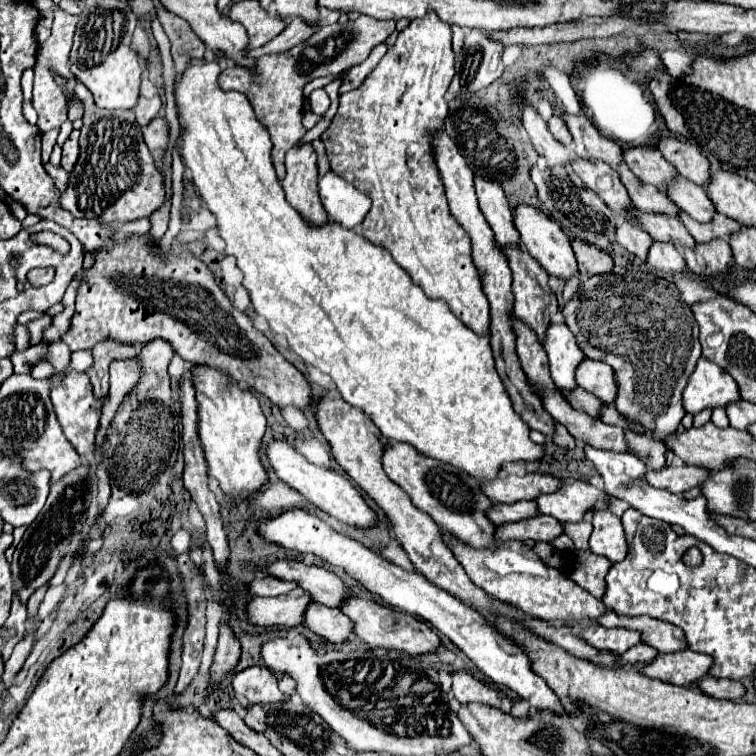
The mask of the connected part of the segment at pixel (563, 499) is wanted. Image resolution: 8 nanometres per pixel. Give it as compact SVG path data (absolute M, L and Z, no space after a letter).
M572 480L570 484L564 482L560 490L552 494L542 494L536 504L540 514L554 516L560 522L580 522L586 510L608 506L608 494L588 482Z

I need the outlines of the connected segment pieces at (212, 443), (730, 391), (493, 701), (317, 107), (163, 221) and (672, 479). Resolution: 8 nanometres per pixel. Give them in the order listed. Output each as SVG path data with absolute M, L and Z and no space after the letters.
M192 364L190 372L198 402L198 438L208 460L208 474L218 480L220 490L230 498L236 490L248 490L250 494L256 492L268 482L266 470L258 458L260 442L266 430L266 418L258 398L250 390L240 388L222 370Z
M700 358L682 392L684 410L696 414L708 406L718 408L736 400L740 400L740 394L734 378L726 374L718 364Z
M464 670L452 672L452 692L460 704L480 702L480 704L490 704L494 708L510 712L510 706L504 706L504 700L498 696L494 688L482 684L480 680L476 680L472 674Z
M318 88L318 90L314 90L310 94L310 106L312 106L312 112L318 114L318 116L322 116L328 110L330 98L328 98L328 94L326 94L324 88Z
M166 200L162 204L160 210L156 210L152 216L150 216L150 222L152 222L152 228L150 228L150 234L154 240L160 240L168 228L168 216L170 216L170 202Z
M668 466L658 472L648 470L646 472L646 484L654 488L664 488L674 494L682 494L694 486L700 486L706 480L708 472L698 466Z

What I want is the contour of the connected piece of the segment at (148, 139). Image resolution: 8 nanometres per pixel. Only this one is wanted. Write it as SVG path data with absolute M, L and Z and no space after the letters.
M154 118L148 122L148 126L142 128L144 142L150 150L154 148L164 148L168 144L168 130L166 130L166 120L164 118Z

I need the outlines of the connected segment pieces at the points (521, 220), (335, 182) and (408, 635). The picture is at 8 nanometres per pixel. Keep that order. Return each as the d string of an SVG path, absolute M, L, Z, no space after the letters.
M520 204L518 208L514 208L512 218L514 218L516 230L520 232L520 246L526 248L530 252L530 256L534 260L538 260L538 264L550 276L556 276L556 278L562 278L562 280L568 280L568 278L574 276L574 272L578 270L578 264L576 264L570 240L554 220L550 220L544 212L540 212L538 208L534 208L530 204Z
M334 172L320 178L320 198L328 218L344 228L356 228L370 210L370 196Z
M348 596L342 600L340 610L352 620L354 634L372 648L386 648L386 650L402 650L408 654L428 654L440 648L440 638L430 630L430 626L424 620L418 620L402 610L396 610L392 606L382 606L374 600L362 600L356 596Z

